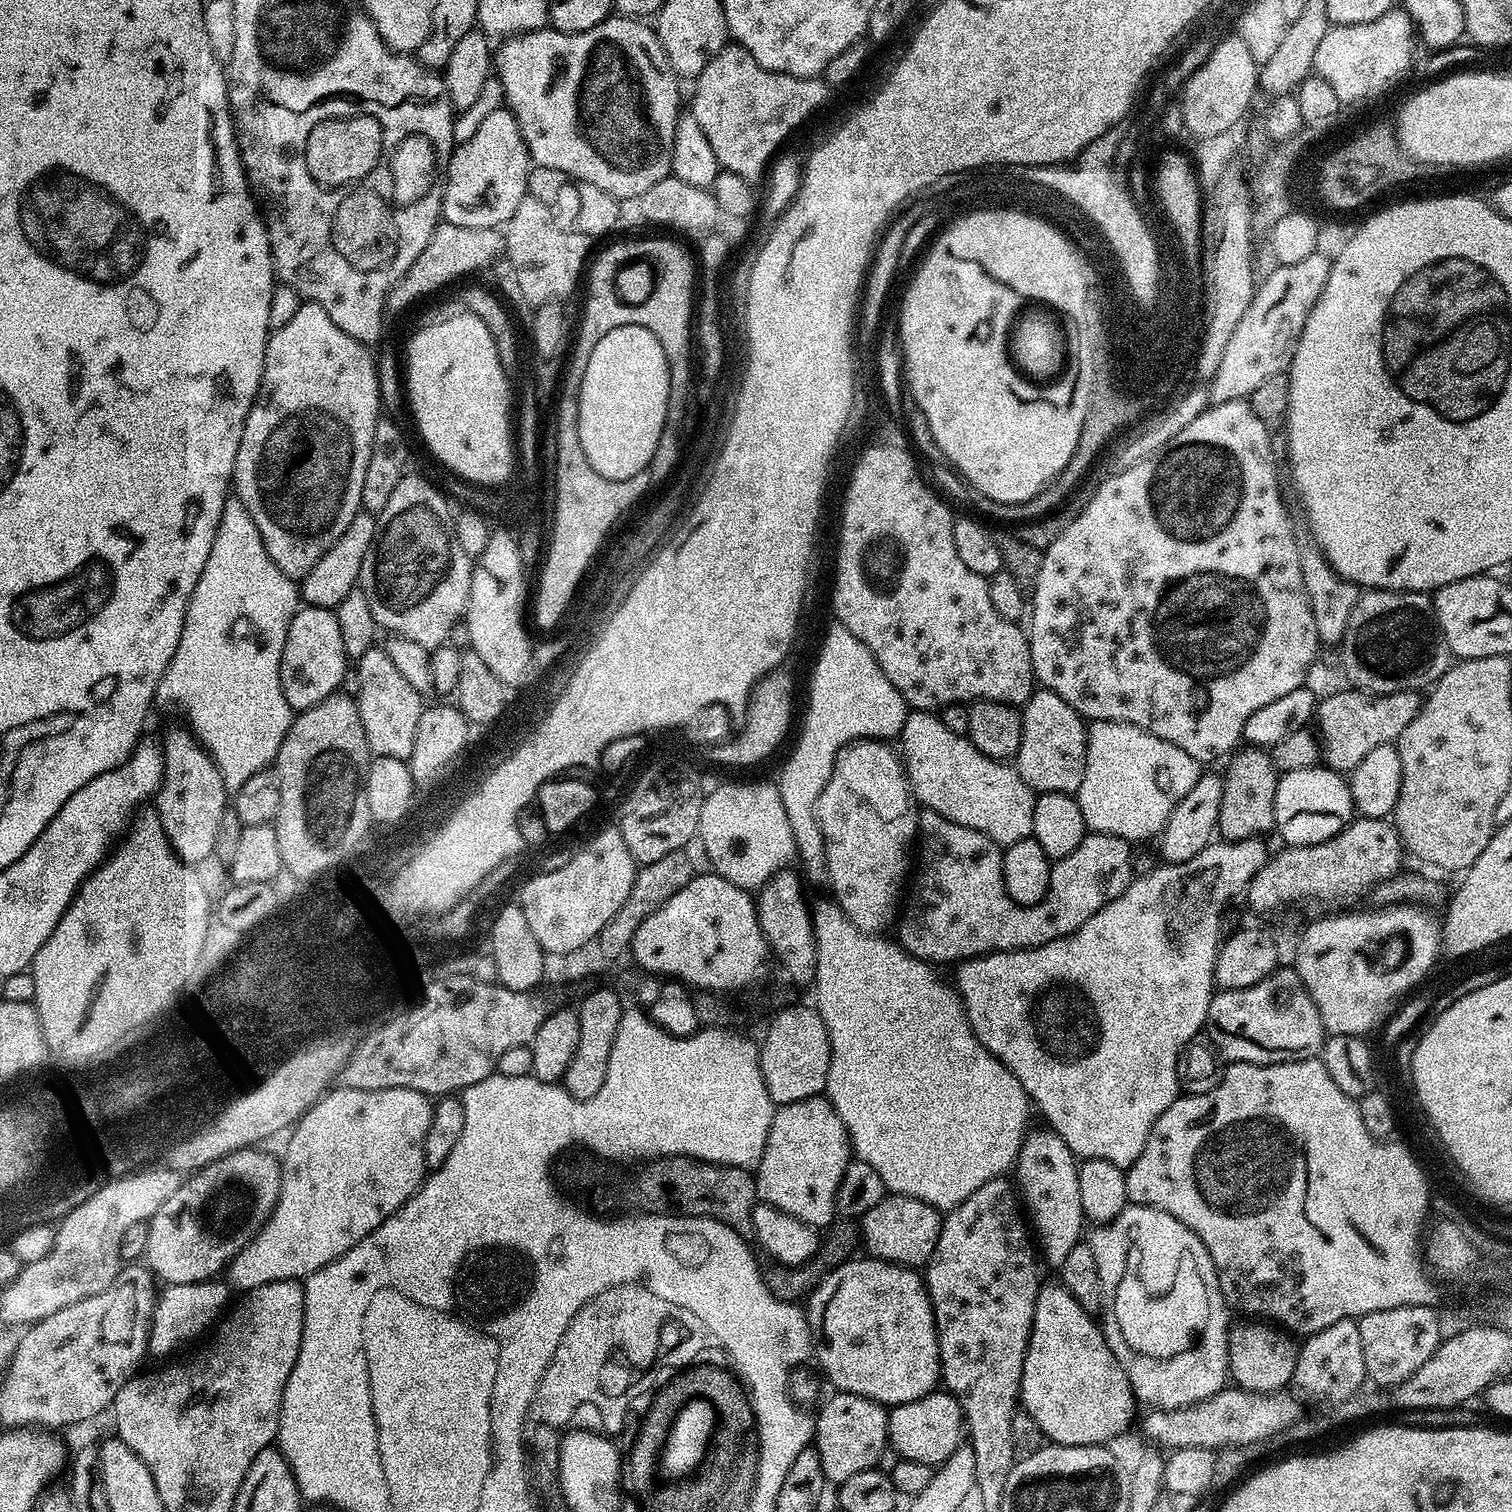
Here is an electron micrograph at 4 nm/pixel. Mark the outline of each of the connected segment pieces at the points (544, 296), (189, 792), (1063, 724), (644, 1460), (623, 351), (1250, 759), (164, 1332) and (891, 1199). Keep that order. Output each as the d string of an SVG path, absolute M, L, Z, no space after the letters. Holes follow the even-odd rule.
M527 195L502 228L504 252L512 262L523 293L532 306L563 301L563 296L570 295L579 280L581 283L585 271L584 259L588 256L590 238L581 232L567 232L560 228L559 222L552 217L552 211L549 205Z
M187 727L172 728L162 739L164 750L164 777L160 783L160 791L154 800L155 811L160 814L166 838L170 846L187 864L200 866L207 856L211 857L216 851L218 842L218 825L222 822L222 814L229 803L229 789L224 787L224 779L218 766L212 761L212 755L204 749L203 744Z
M1036 690L1033 691L1027 704L1023 705L1020 721L1022 722L1022 742L1014 758L1014 767L1018 775L1037 794L1079 792L1082 786L1082 774L1086 774L1086 746L1088 745L1088 729L1084 717L1079 716L1069 704L1062 702L1058 694L1047 690Z
M697 1363L691 1370L684 1370L681 1376L668 1380L656 1392L648 1413L639 1421L638 1426L644 1432L636 1428L634 1434L640 1437L640 1444L636 1444L636 1452L631 1452L632 1472L628 1472L628 1480L634 1482L647 1482L658 1480L658 1457L664 1448L664 1442L671 1429L675 1416L679 1414L688 1400L696 1397L705 1397L716 1410L718 1420L728 1420L728 1428L736 1428L736 1432L742 1437L747 1437L754 1428L754 1413L750 1403L750 1396L742 1387L741 1381L731 1371L723 1372L720 1368L711 1368L708 1364ZM692 1371L693 1372L688 1372ZM736 1380L737 1381L736 1381ZM741 1388L741 1389L740 1389Z
M637 324L618 326L618 330L610 330L610 334L606 334L606 338L602 338L598 342L598 346L594 346L594 350L586 362L586 370L584 371L582 386L580 387L580 405L576 411L576 433L582 438L582 450L586 450L586 458L590 458L590 466L594 466L594 470L598 474L602 474L604 478L625 480L626 478L634 478L634 474L643 472L649 467L651 459L654 458L654 450L658 450L658 442L664 433L664 426L670 420L668 410L669 394L670 374L668 373L666 354L662 350L662 342L658 342L658 338L648 328L638 326Z
M1244 746L1228 762L1228 769L1222 772L1222 806L1216 823L1219 835L1224 840L1255 840L1263 837L1263 832L1271 833L1276 823L1274 794L1278 771L1269 753L1263 748Z
M213 1278L200 1284L170 1284L157 1295L152 1325L148 1328L148 1352L151 1355L170 1355L175 1348L198 1339L204 1331L207 1333L221 1319L222 1313L229 1307L230 1288L227 1283L220 1282Z
M888 1194L882 1202L878 1202L878 1206L874 1206L874 1210L866 1210L866 1214L859 1217L858 1223L862 1248L863 1251L868 1251L865 1253L869 1257L885 1260L888 1264L903 1264L905 1268L919 1269L927 1265L928 1260L934 1254L934 1246L938 1242L942 1223L942 1212L941 1209L930 1206L918 1198Z

